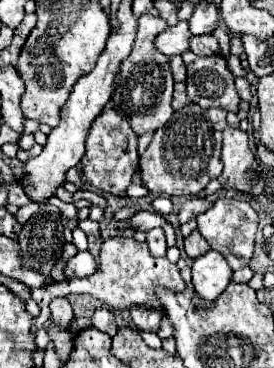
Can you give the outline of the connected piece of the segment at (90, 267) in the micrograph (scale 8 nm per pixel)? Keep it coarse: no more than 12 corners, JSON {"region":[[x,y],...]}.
{"region":[[78,252],[64,266],[68,278],[84,278],[96,272],[94,256]]}

